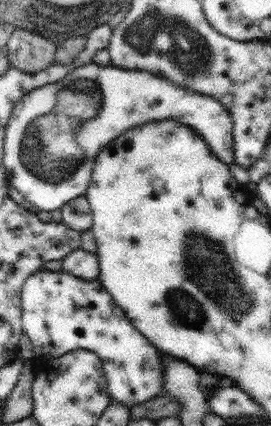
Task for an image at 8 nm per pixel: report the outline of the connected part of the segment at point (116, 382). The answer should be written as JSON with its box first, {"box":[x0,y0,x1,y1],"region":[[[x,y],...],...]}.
{"box":[21,268,165,410],"region":[[[39,268],[35,274],[25,278],[21,288],[21,328],[23,334],[31,340],[35,358],[49,356],[59,358],[71,350],[91,350],[101,358],[103,376],[105,376],[105,388],[111,398],[111,404],[127,406],[129,410],[133,406],[139,406],[143,402],[151,402],[153,398],[165,394],[165,362],[151,342],[145,340],[145,334],[139,334],[133,322],[125,316],[125,312],[119,310],[119,306],[113,302],[111,294],[103,288],[99,280],[81,280],[73,274],[67,274],[63,270],[51,272],[45,268]]]}

